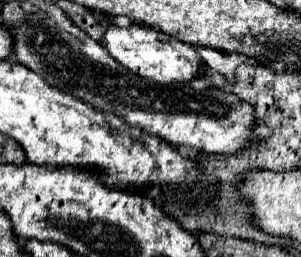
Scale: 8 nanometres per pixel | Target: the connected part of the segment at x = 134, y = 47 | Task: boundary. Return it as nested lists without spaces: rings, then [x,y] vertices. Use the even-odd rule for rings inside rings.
[[[134,23],[132,27],[124,29],[118,25],[110,25],[104,35],[104,47],[116,61],[120,61],[126,69],[136,73],[142,79],[156,81],[162,85],[170,83],[190,83],[202,75],[202,59],[196,53],[196,47],[184,43],[172,35],[160,33],[152,27]]]

